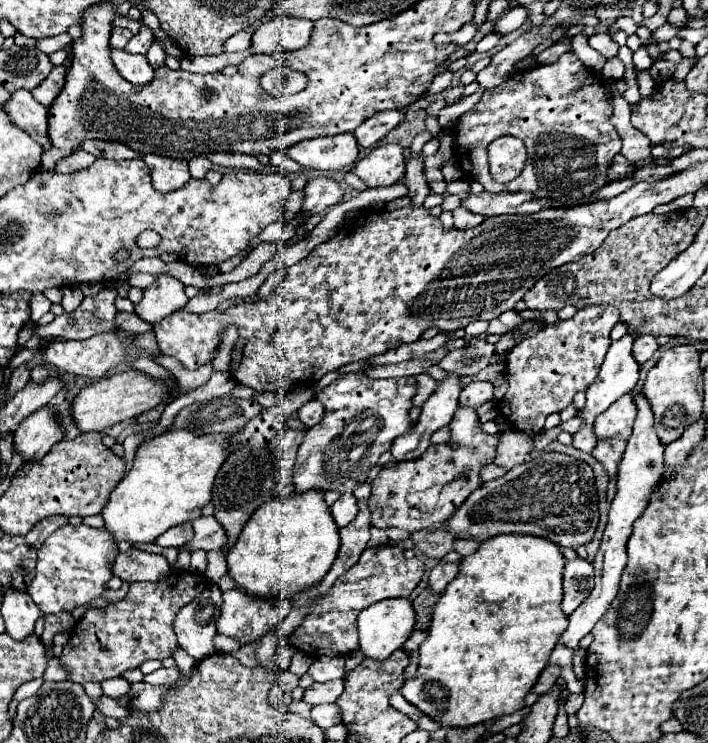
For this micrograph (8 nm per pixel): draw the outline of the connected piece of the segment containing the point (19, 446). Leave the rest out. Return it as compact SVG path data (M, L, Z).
M46 406L32 412L20 422L20 426L14 432L14 446L24 456L26 462L38 462L50 452L54 444L62 442L64 436L66 430L58 420L56 410Z

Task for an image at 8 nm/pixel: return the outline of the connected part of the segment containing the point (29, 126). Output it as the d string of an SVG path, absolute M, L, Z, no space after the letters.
M16 90L4 104L4 112L8 114L10 122L18 128L26 130L38 144L44 148L50 146L48 138L48 110L32 98L28 90Z

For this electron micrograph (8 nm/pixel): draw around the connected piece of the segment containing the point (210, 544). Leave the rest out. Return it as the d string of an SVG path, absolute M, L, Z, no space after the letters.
M200 516L198 520L192 522L194 526L194 538L188 542L190 550L218 550L228 544L226 530L214 516Z

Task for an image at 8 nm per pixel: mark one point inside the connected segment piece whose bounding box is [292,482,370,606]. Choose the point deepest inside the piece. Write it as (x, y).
(354, 538)

